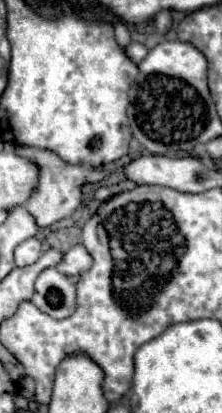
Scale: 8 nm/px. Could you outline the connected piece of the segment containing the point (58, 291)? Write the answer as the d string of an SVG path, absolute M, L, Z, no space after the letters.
M47 268L35 282L35 296L31 302L53 318L67 318L75 312L75 284L55 268Z

